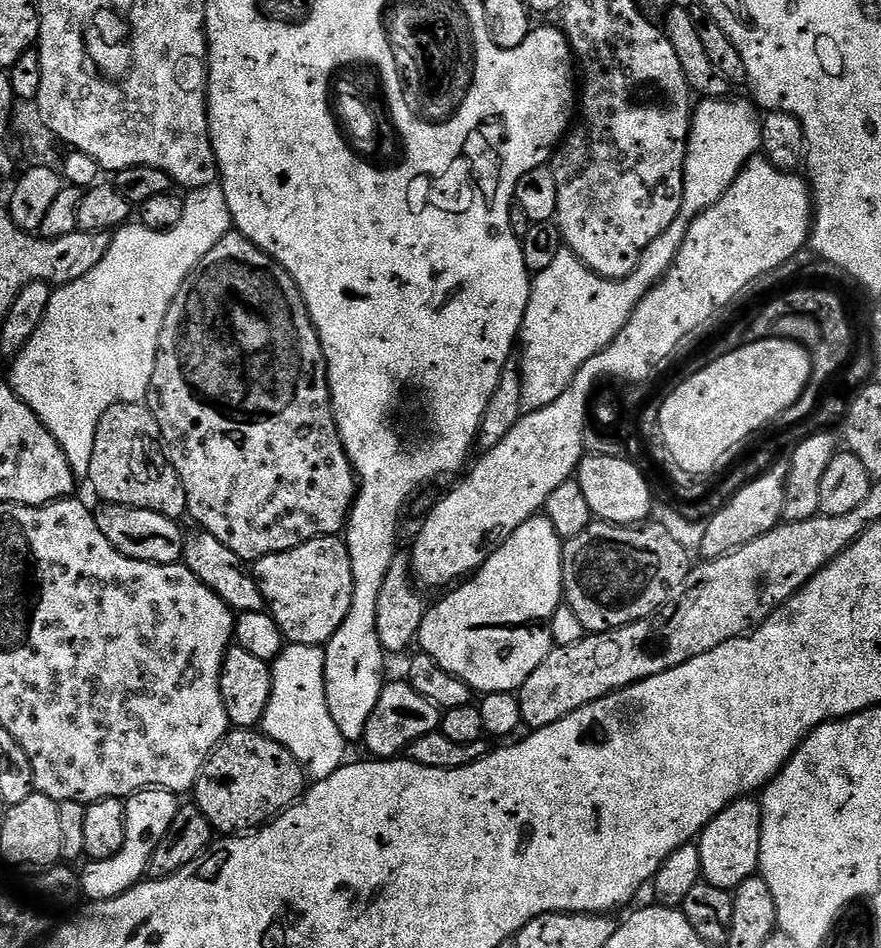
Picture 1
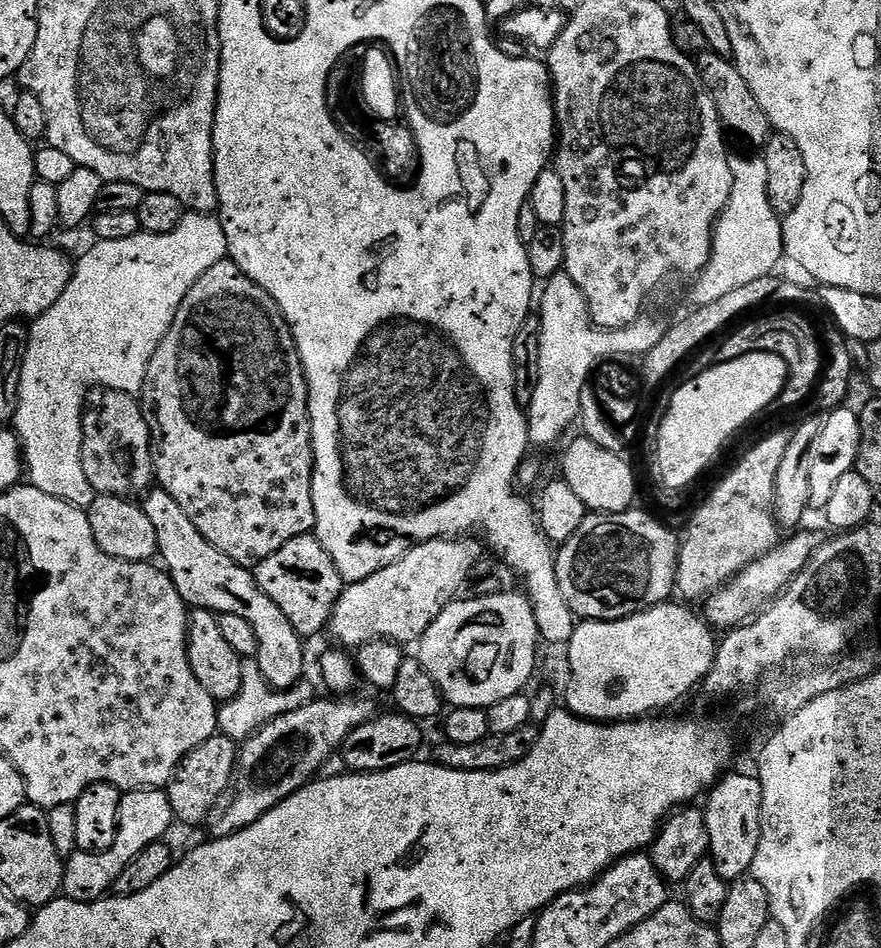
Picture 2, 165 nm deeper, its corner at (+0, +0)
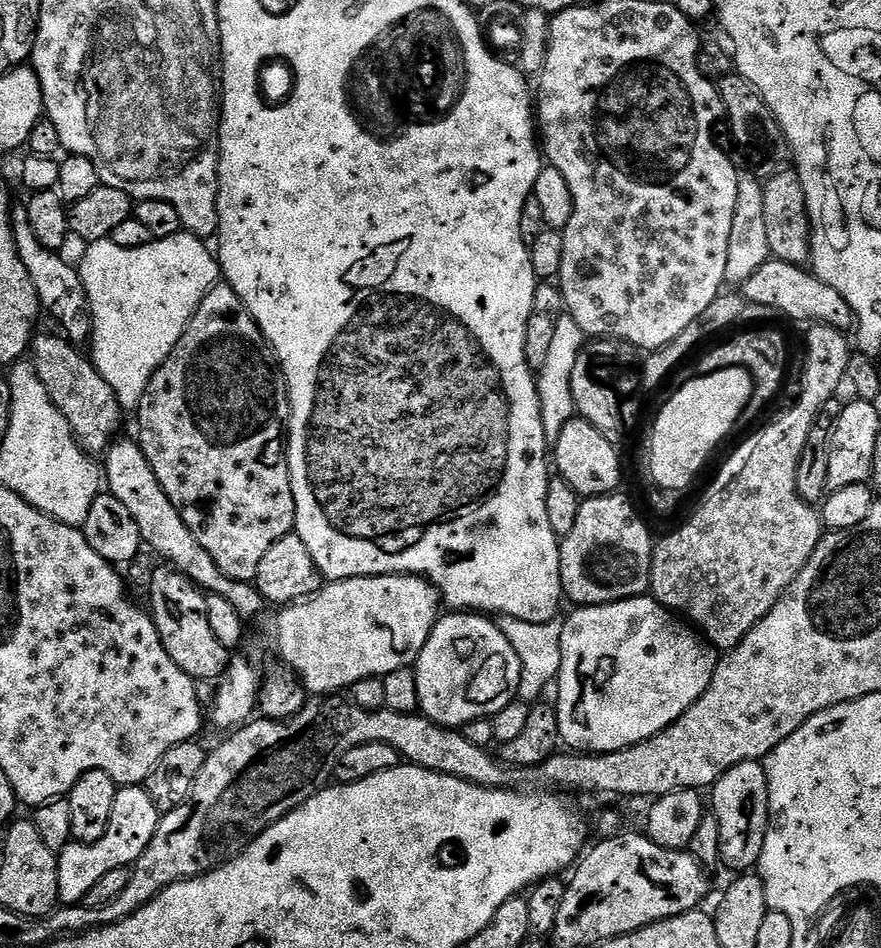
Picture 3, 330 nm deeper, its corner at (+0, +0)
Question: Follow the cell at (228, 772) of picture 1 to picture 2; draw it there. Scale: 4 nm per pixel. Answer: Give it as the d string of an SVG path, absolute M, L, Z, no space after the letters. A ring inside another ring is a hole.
M217 734L193 750L178 766L178 770L173 774L166 789L173 817L179 823L181 820L184 824L200 824L212 811L215 813L216 803L227 792L229 795L233 787L237 759L237 741L230 739L229 736Z

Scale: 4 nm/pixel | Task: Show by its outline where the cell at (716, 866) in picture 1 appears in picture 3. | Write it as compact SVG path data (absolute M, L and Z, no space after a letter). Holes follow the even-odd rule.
M751 760L726 770L726 774L718 777L712 785L710 795L710 808L718 818L722 833L720 858L723 867L733 868L736 874L755 869L768 833L768 779L763 763Z

